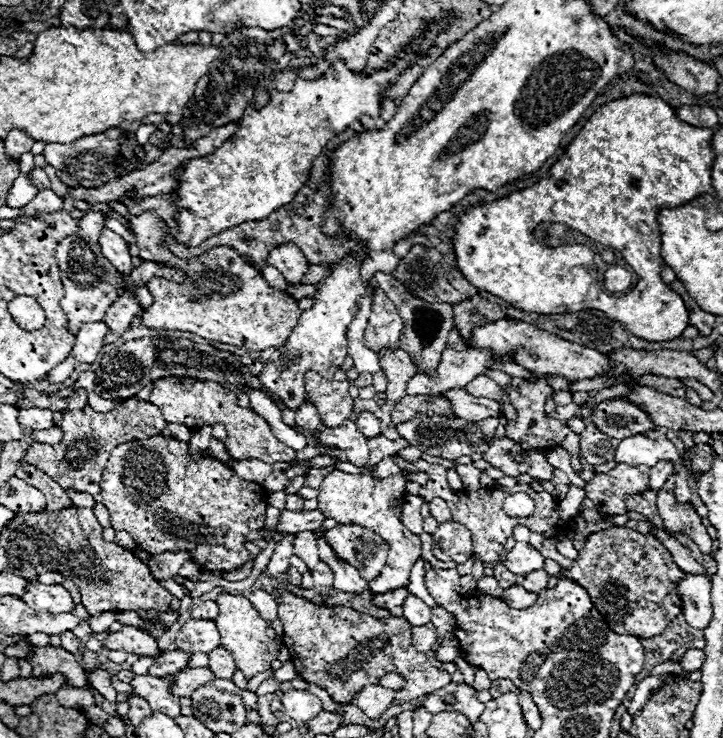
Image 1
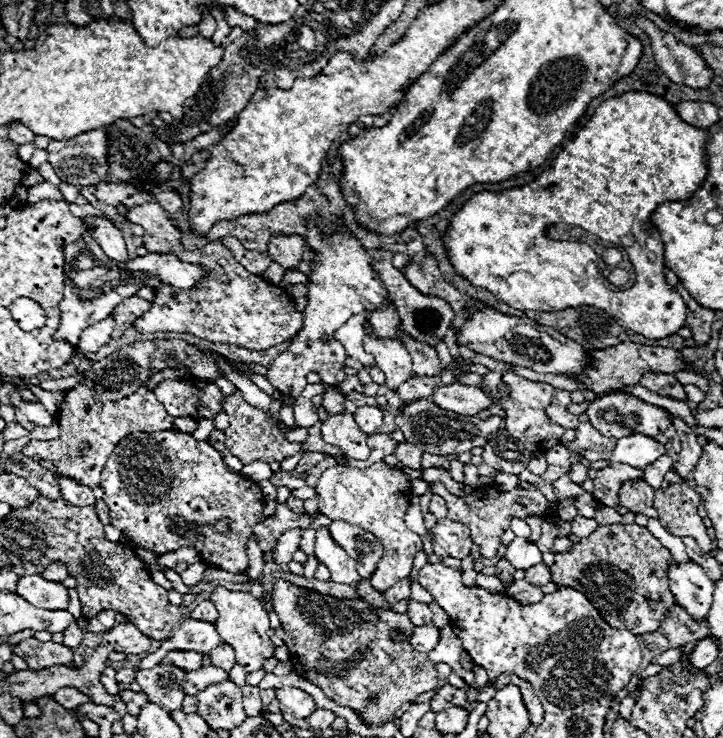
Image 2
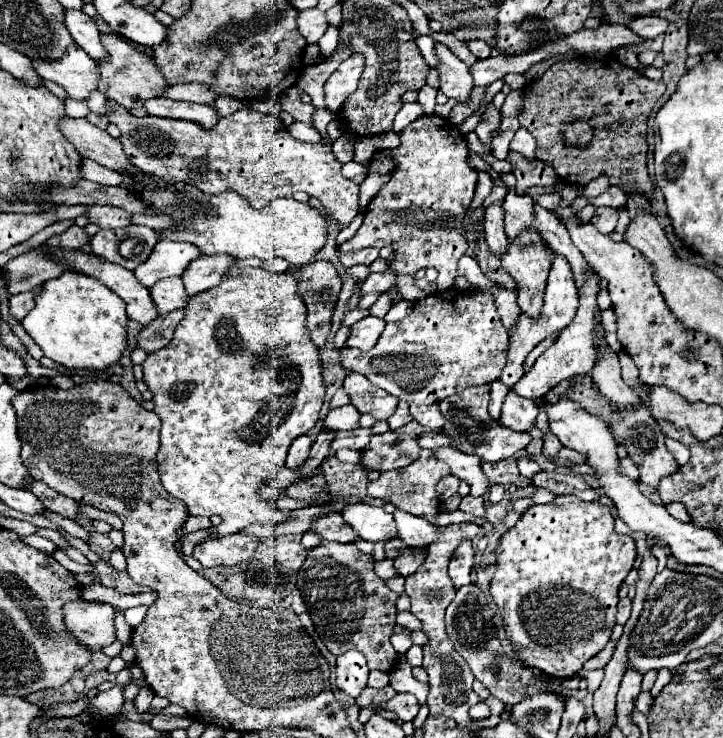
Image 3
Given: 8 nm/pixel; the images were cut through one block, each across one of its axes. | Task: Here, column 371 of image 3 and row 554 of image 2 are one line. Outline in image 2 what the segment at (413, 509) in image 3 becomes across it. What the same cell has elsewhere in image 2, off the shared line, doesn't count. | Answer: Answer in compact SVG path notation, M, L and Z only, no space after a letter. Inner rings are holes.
M432 482L430 486L432 486L434 494L438 494L438 496L442 496L446 500L448 518L450 520L460 520L462 524L470 526L472 540L480 546L480 554L486 556L486 558L494 558L496 556L496 550L502 544L500 534L502 534L504 528L510 526L510 516L512 514L518 516L518 518L524 518L524 514L528 514L528 512L538 512L540 516L546 516L546 510L548 510L548 500L542 496L542 492L538 488L528 488L528 490L518 490L516 488L512 492L498 492L496 488L480 488L474 494L470 494L470 504L468 504L466 498L450 494L440 482ZM518 498L530 498L530 504L522 508L520 504L516 504Z

